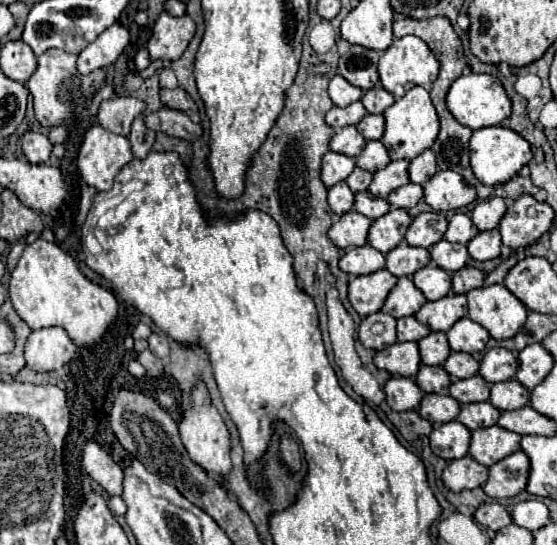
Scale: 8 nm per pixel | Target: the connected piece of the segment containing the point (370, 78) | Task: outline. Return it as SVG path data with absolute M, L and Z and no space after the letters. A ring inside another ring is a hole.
M352 45L350 51L340 57L338 69L348 83L360 87L362 91L368 91L378 85L378 73L376 73L378 59L380 55L376 51Z

